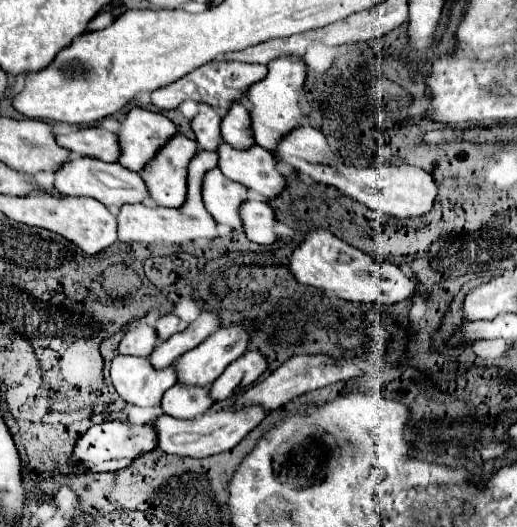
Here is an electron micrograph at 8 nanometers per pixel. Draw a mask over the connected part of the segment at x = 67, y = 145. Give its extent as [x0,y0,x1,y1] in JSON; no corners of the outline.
[55,127,119,163]

